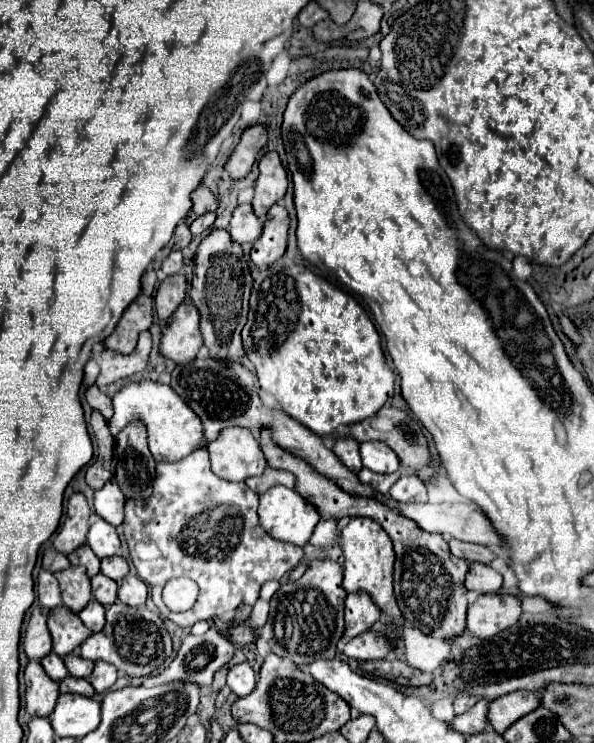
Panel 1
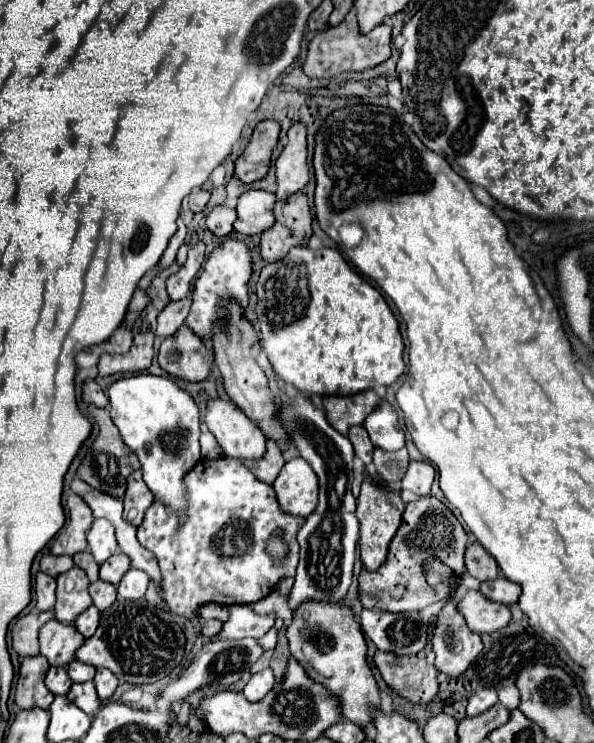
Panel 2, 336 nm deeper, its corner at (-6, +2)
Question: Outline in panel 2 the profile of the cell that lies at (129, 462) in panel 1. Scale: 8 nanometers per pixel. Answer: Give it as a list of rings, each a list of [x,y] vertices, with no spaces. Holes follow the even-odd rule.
[[[135,471],[129,479],[127,479],[127,493],[125,493],[125,511],[123,511],[123,519],[135,527],[139,527],[143,523],[143,515],[145,511],[151,507],[153,503],[153,493],[147,489],[145,481],[141,479],[141,471]]]

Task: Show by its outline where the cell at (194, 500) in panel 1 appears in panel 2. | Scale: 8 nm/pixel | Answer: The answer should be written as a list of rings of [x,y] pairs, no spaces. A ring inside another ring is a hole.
[[[231,457],[199,461],[193,467],[193,471],[187,473],[185,485],[187,485],[187,497],[189,497],[187,523],[179,525],[177,515],[165,505],[159,505],[155,501],[147,509],[143,525],[137,529],[139,543],[145,549],[149,549],[159,561],[159,567],[163,573],[163,595],[173,613],[183,615],[187,619],[197,617],[197,609],[203,603],[219,603],[219,599],[211,599],[211,597],[221,597],[223,603],[219,605],[255,603],[267,597],[279,579],[295,577],[295,569],[299,561],[299,545],[297,545],[295,535],[301,529],[305,517],[291,517],[289,513],[283,513],[279,509],[279,501],[275,497],[273,485],[259,481],[255,475],[249,473],[249,469],[241,461],[231,459]],[[281,525],[285,525],[283,537],[287,545],[287,555],[281,561],[275,561],[273,555],[267,553],[267,539]]]

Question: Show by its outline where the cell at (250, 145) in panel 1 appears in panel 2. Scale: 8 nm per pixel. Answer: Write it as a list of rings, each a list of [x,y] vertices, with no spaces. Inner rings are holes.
[[[261,121],[255,127],[249,145],[245,147],[243,155],[235,161],[235,175],[243,183],[255,183],[267,175],[271,153],[277,145],[277,139],[279,139],[279,123]]]

